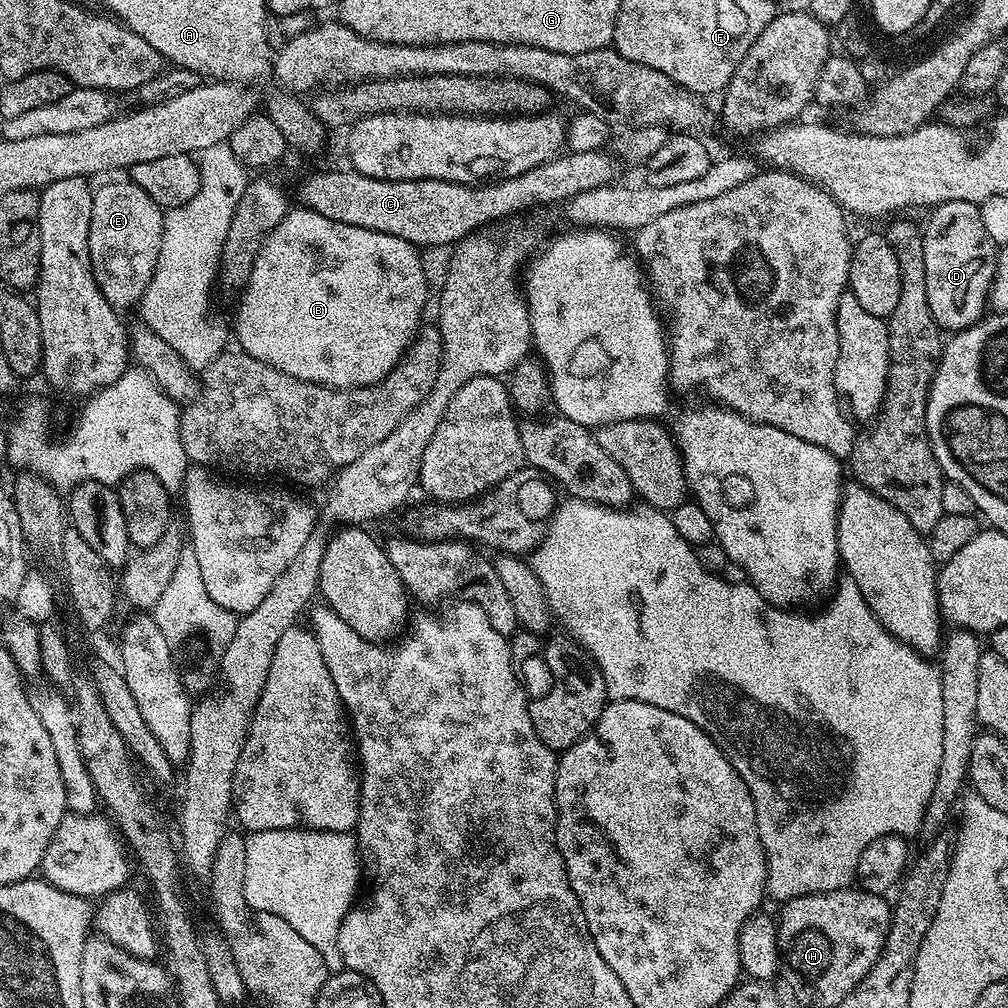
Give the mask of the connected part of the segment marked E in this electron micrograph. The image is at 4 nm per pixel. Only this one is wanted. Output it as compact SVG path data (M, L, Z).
M134 183L104 184L93 191L88 253L92 263L92 272L96 276L96 283L99 284L100 291L117 309L124 310L127 304L135 305L144 295L158 260L158 250L162 246L165 215L165 209L159 208L154 198L150 198L146 190L142 190Z

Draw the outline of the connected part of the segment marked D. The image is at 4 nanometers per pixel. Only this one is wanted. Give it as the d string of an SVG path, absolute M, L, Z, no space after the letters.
M948 200L937 205L924 224L926 294L930 312L941 331L955 334L977 324L988 308L993 279L996 277L998 246L990 239L982 222L980 207L971 200Z

